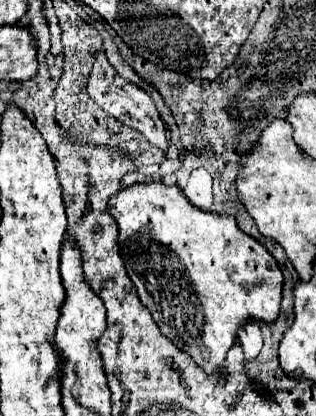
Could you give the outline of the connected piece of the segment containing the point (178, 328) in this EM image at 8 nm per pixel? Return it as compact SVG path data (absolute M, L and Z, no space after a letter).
M137 182L137 184L131 184L123 190L119 190L115 196L111 196L109 200L109 210L107 210L113 220L117 222L119 226L119 250L121 250L121 258L127 268L127 274L131 278L131 282L135 284L137 288L137 294L141 298L141 302L149 308L153 320L157 322L157 326L161 328L161 332L183 352L187 352L197 366L201 366L207 374L213 372L215 368L221 366L221 362L225 360L225 354L227 350L233 346L235 342L235 336L237 336L237 330L239 326L243 326L243 322L247 318L253 318L253 320L265 320L265 322L273 322L277 316L279 316L279 304L281 304L281 290L283 290L283 274L275 262L275 258L265 250L263 244L259 244L255 238L247 236L243 230L237 230L237 224L235 224L235 218L233 216L213 216L209 212L203 212L199 208L195 208L187 196L179 190L179 186L167 186L163 182Z

